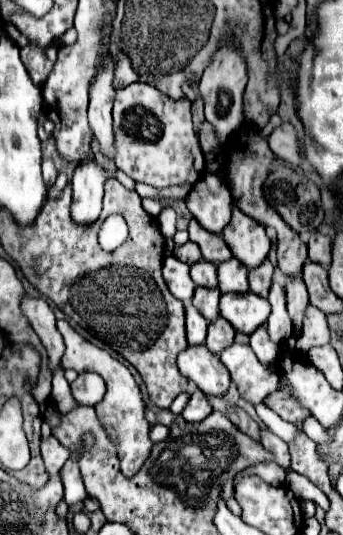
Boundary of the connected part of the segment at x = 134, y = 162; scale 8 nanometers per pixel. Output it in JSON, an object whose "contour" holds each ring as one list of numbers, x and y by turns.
{"contour":[[131,83,115,93,113,101,113,135,115,135,115,167,125,171,133,181,147,183,157,189,171,185,195,183,201,175,195,171,193,157,193,123,191,101,173,101,147,83]]}

